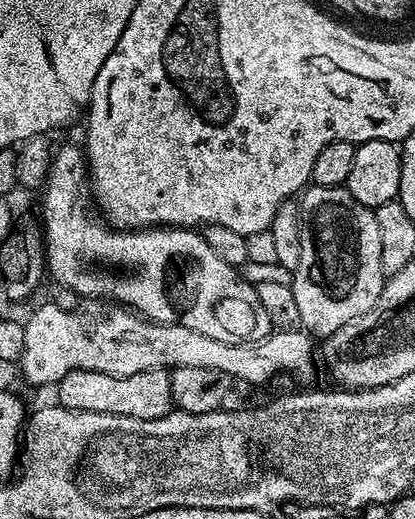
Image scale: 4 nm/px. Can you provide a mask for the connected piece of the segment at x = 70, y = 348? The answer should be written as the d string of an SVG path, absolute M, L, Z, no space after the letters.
M87 299L75 312L58 304L42 304L24 323L22 372L30 384L57 385L72 370L96 370L113 376L131 376L144 370L200 366L246 384L262 384L277 372L291 372L298 380L314 376L316 344L302 330L274 330L260 342L233 344L208 338L183 324L156 324L120 304Z

